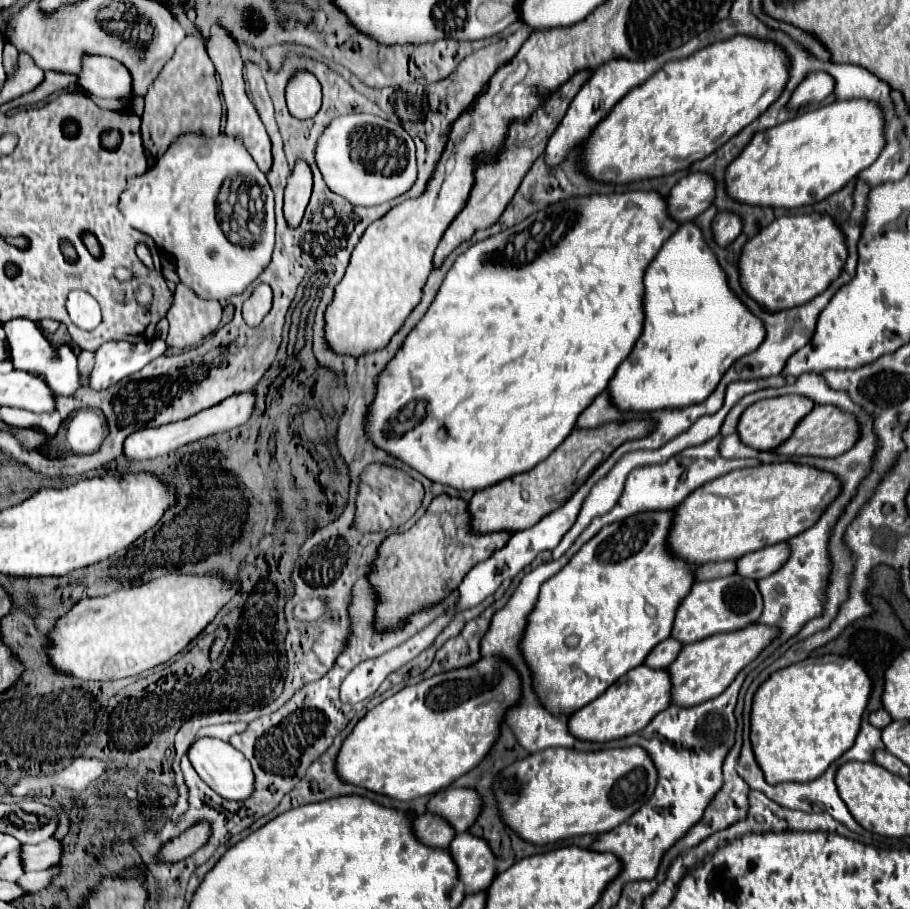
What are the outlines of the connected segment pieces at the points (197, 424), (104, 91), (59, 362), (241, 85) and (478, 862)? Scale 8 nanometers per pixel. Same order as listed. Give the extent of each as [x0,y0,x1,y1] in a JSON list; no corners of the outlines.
[[123,391,255,459],[77,57,131,97],[3,319,79,395],[207,23,271,171],[449,833,497,893]]

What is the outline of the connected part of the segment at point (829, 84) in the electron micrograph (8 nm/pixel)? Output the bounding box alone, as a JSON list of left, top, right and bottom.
[789,71,835,109]

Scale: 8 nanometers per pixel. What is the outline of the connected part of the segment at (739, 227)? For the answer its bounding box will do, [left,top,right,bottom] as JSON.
[713,211,743,247]

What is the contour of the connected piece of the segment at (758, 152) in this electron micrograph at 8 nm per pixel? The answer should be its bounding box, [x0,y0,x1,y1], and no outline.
[725,99,885,207]

